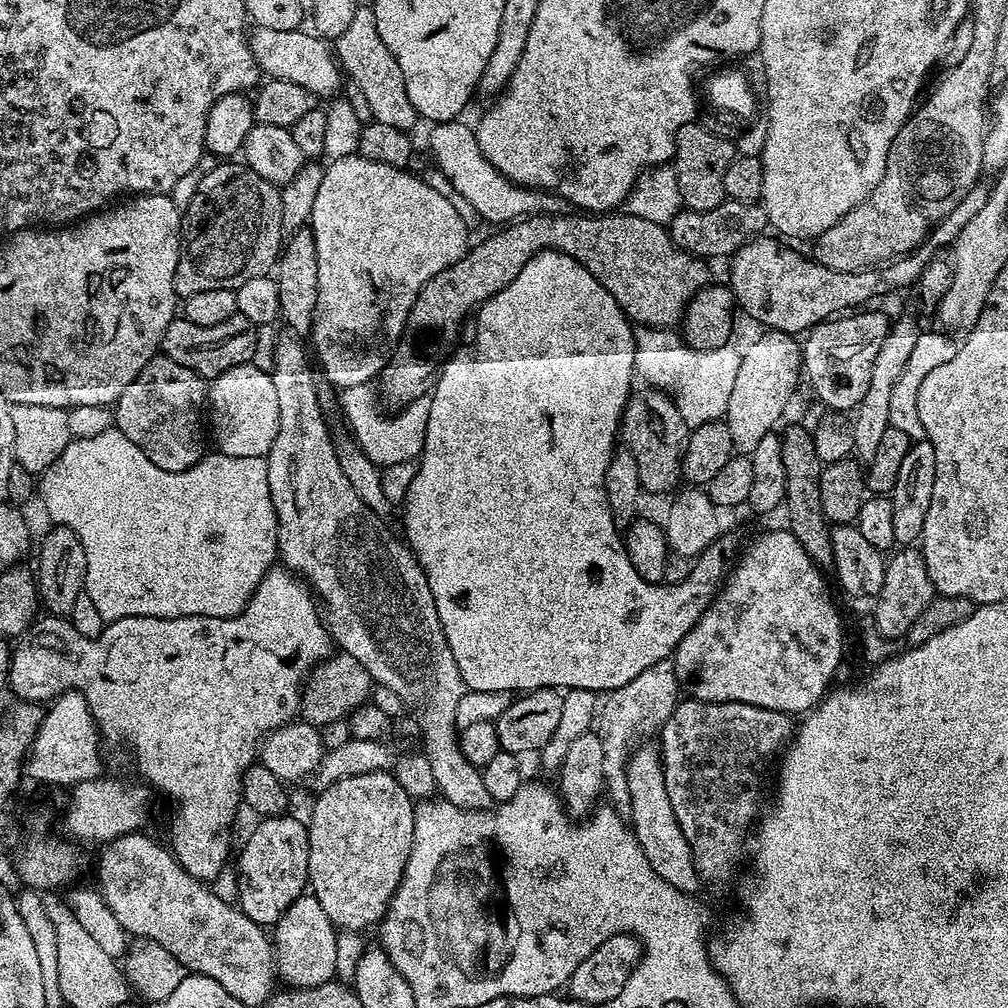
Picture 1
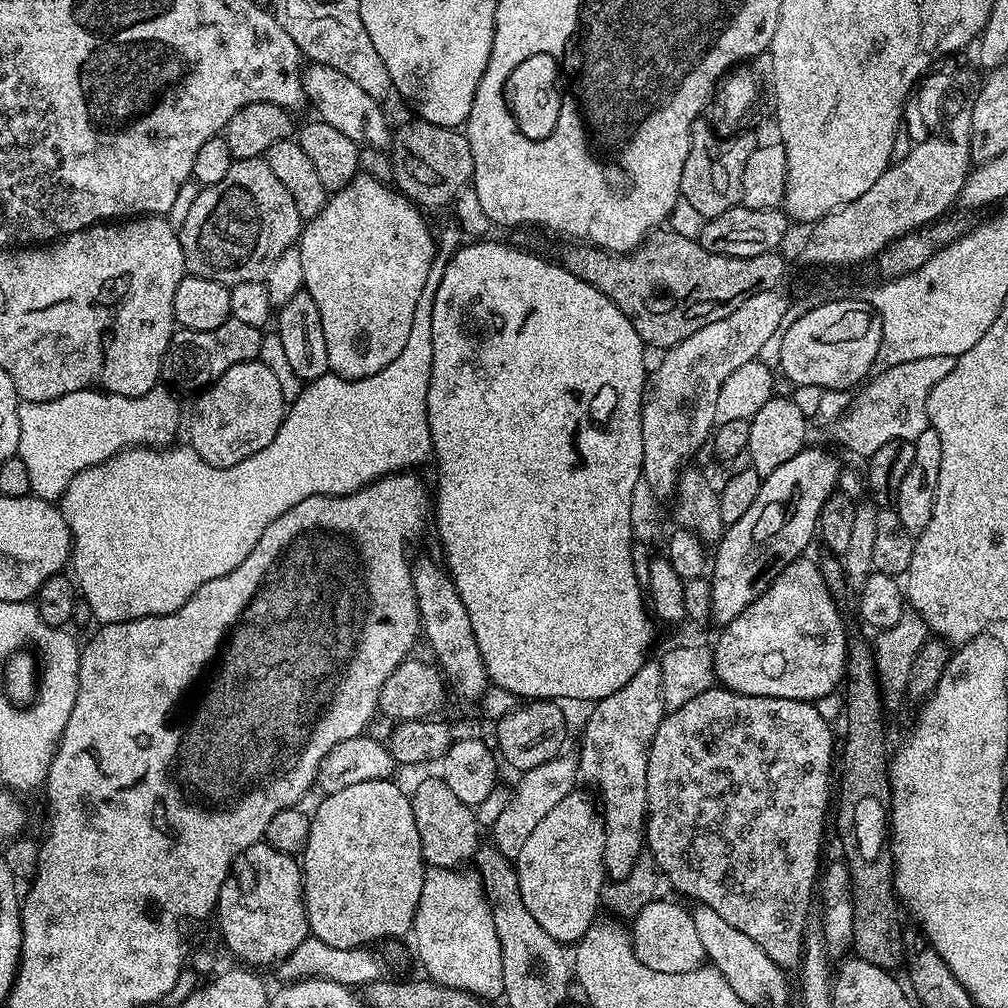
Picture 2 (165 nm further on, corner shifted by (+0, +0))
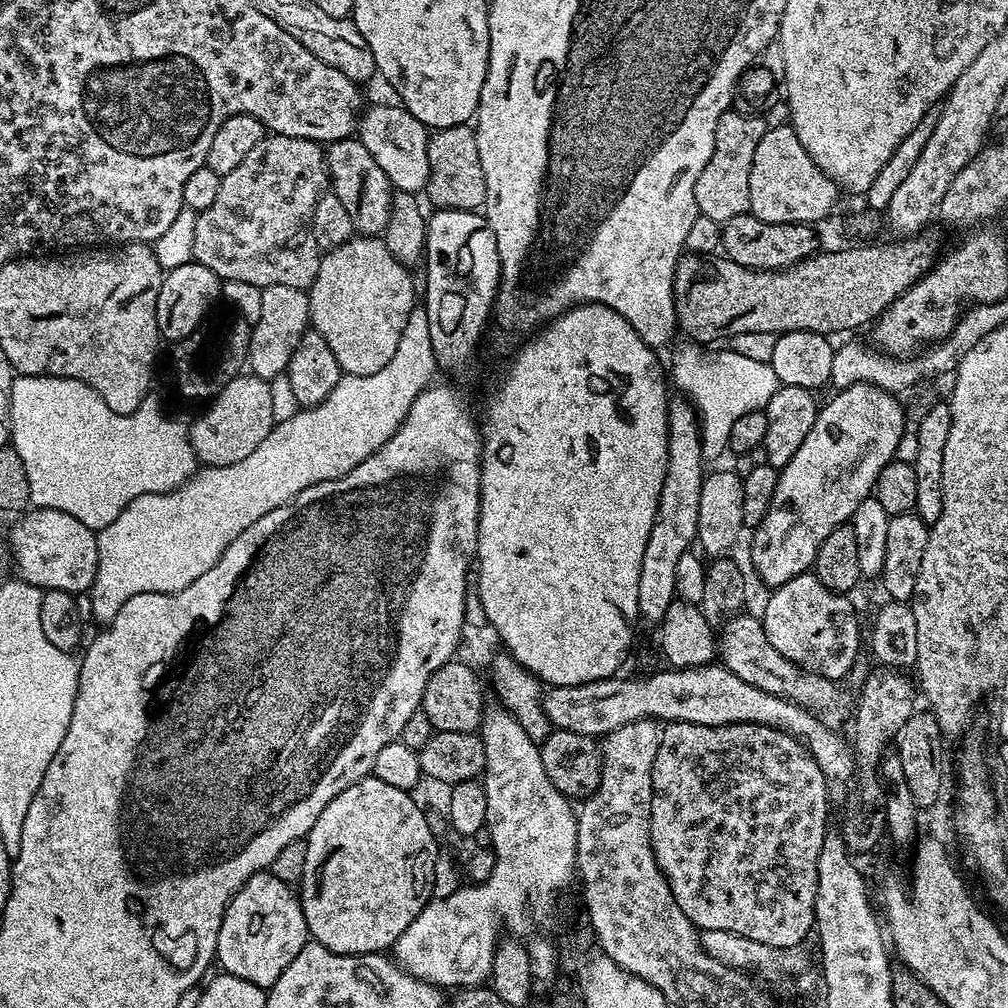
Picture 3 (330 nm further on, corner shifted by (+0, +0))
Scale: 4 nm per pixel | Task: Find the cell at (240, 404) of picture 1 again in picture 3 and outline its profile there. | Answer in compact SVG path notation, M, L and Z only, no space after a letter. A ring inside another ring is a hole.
M237 374L211 397L208 409L188 428L190 446L201 465L217 468L242 462L270 434L276 423L269 381L261 376Z

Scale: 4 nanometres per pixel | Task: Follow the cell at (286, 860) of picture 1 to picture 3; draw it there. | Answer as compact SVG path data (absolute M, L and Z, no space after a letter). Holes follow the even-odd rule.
M265 870L251 876L242 887L233 894L232 900L226 906L222 926L218 930L218 942L216 943L216 955L214 957L217 965L221 964L223 971L229 976L237 976L246 982L254 982L254 986L262 989L269 989L298 958L298 950L302 950L304 944L309 943L310 937L306 918L302 914L299 895L294 891L293 885L282 882L271 872Z

